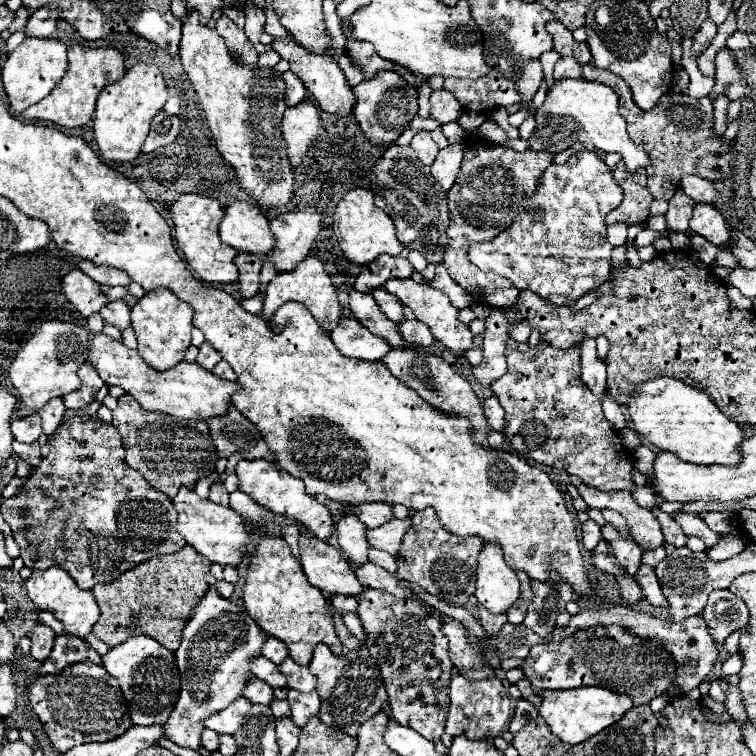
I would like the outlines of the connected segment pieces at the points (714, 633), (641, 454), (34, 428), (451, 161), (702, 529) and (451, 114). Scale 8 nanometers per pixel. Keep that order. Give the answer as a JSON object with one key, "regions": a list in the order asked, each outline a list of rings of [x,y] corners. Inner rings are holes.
{"regions":[[[[719,589],[709,595],[701,617],[705,619],[711,637],[717,643],[723,643],[733,631],[741,629],[749,621],[749,611],[729,589]]],[[[639,445],[633,453],[633,465],[647,475],[647,471],[651,471],[651,459],[655,459],[655,453],[647,447],[647,445]]],[[[37,413],[29,415],[29,417],[23,417],[23,419],[15,419],[11,423],[11,431],[13,431],[13,437],[21,443],[35,443],[39,439],[39,435],[43,433],[41,429],[41,417]]],[[[465,141],[453,143],[453,145],[441,149],[441,151],[437,153],[437,159],[435,159],[433,165],[431,165],[431,175],[435,175],[435,179],[439,179],[439,183],[441,183],[441,187],[443,187],[445,191],[451,189],[451,185],[455,183],[455,179],[457,179],[457,175],[459,175],[465,149],[467,149]]],[[[677,511],[673,513],[675,521],[683,527],[685,535],[695,535],[699,539],[703,539],[705,543],[711,541],[711,529],[705,525],[705,521],[693,513],[683,513],[683,511]]],[[[445,89],[433,91],[433,95],[431,95],[431,117],[441,121],[441,123],[457,121],[461,117],[461,105],[455,99],[455,95],[451,95]]]]}

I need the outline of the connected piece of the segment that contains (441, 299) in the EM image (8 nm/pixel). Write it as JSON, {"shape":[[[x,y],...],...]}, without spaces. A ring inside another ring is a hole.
{"shape":[[[389,279],[383,287],[389,293],[397,295],[403,301],[403,305],[411,307],[413,313],[415,313],[415,317],[419,321],[423,321],[431,329],[433,337],[437,341],[441,341],[447,349],[451,349],[455,355],[463,355],[473,345],[473,335],[471,335],[469,327],[459,321],[459,317],[457,317],[459,309],[451,305],[449,297],[443,291],[439,291],[439,289],[435,289],[435,287],[427,285],[427,283],[417,283],[413,279]]]}

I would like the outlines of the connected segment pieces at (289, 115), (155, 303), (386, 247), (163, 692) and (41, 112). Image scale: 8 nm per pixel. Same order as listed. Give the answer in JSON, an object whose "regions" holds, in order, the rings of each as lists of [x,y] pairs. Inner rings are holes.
{"regions":[[[[301,101],[299,105],[287,107],[281,129],[289,147],[289,159],[293,167],[297,167],[305,157],[309,145],[315,145],[323,133],[323,121],[317,105],[313,101]]],[[[155,289],[145,293],[133,307],[131,307],[131,325],[137,333],[137,351],[145,359],[145,363],[157,371],[175,367],[187,347],[191,345],[191,319],[193,319],[193,307],[179,297],[175,297],[169,289]]],[[[357,187],[343,195],[333,215],[333,231],[343,255],[357,265],[367,265],[383,253],[399,255],[403,251],[403,245],[395,237],[395,227],[391,223],[391,217],[375,205],[375,195],[371,189]]],[[[131,637],[123,645],[109,649],[103,655],[103,667],[119,679],[121,691],[131,703],[131,719],[135,725],[165,723],[179,699],[181,681],[175,655],[151,637]]],[[[73,45],[69,47],[69,67],[63,75],[63,79],[53,87],[53,91],[41,99],[37,105],[31,105],[25,109],[21,115],[25,119],[43,119],[51,121],[59,127],[81,127],[85,125],[93,113],[95,113],[95,101],[101,89],[109,83],[119,81],[119,77],[125,75],[125,55],[119,49],[113,47],[83,47],[83,45]]]]}

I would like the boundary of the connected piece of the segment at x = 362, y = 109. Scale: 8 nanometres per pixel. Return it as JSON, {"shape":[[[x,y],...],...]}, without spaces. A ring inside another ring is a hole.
{"shape":[[[379,71],[373,79],[359,83],[353,87],[355,93],[355,105],[353,105],[353,117],[361,125],[363,135],[371,141],[375,147],[391,147],[395,139],[409,127],[409,123],[417,115],[417,93],[407,81],[393,71]]]}

